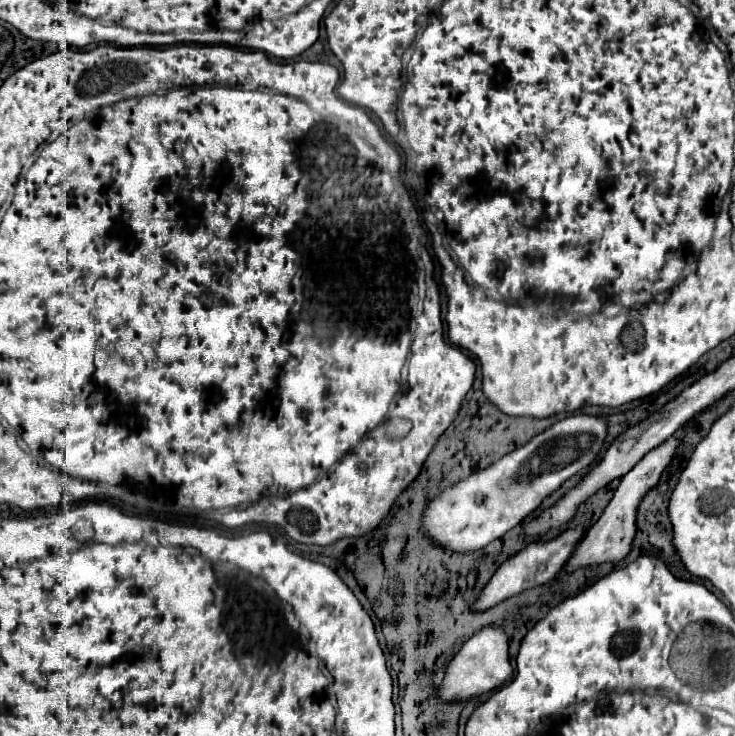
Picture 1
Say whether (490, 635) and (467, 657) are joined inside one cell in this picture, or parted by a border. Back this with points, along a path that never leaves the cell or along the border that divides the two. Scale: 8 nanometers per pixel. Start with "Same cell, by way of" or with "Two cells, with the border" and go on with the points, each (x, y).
Same cell, by way of (477, 645)

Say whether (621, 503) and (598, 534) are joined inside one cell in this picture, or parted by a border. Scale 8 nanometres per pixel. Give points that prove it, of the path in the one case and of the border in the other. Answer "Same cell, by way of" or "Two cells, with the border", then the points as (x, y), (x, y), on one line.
Same cell, by way of (611, 520)

